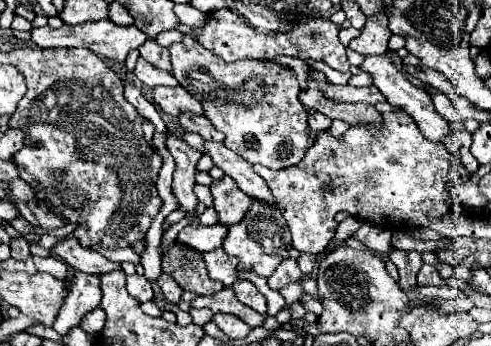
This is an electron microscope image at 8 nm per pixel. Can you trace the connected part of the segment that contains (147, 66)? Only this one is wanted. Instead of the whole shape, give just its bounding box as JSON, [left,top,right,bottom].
[134,58,178,88]

